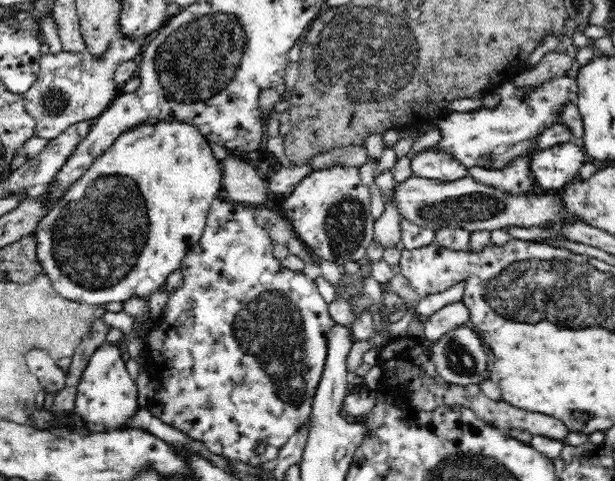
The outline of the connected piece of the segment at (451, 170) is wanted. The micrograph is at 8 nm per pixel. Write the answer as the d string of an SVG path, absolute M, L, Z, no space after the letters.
M444 151L411 155L411 168L419 178L454 181L468 177L468 168Z

